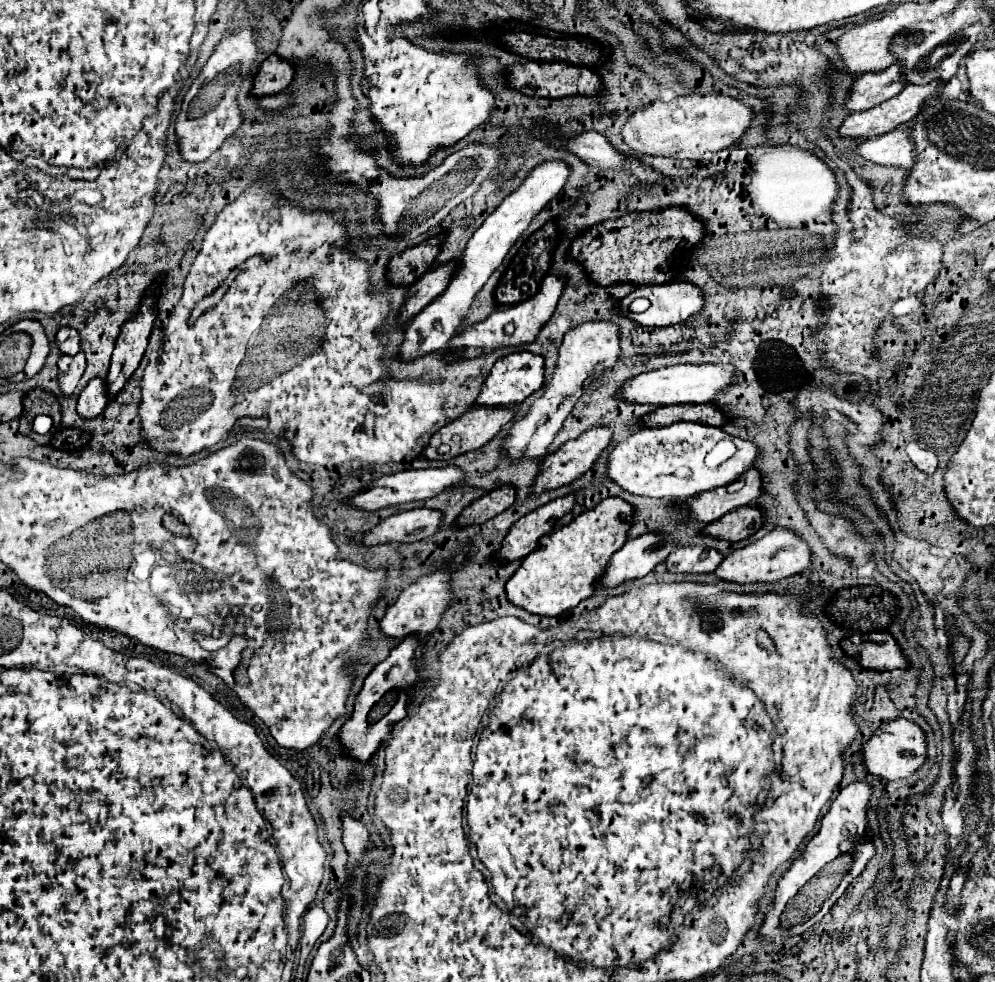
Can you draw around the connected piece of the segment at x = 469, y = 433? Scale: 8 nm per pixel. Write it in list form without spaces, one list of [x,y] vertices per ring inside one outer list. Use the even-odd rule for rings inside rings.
[[[474,406],[474,408],[470,408],[466,414],[462,414],[460,418],[456,418],[456,420],[452,420],[450,424],[442,426],[442,428],[430,438],[430,442],[428,442],[426,448],[422,450],[420,458],[424,458],[424,460],[450,460],[450,458],[456,458],[456,456],[460,456],[460,454],[464,454],[464,452],[478,450],[478,448],[482,448],[486,442],[490,442],[490,440],[494,438],[494,434],[496,434],[504,424],[508,424],[508,422],[514,418],[514,414],[516,414],[516,408],[484,408],[484,406]],[[440,444],[448,444],[448,446],[450,446],[448,454],[444,454],[444,456],[438,456],[438,454],[436,454],[436,450],[438,450]]]

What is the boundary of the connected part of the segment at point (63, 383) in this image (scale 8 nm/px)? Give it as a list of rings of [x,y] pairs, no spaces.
[[[78,352],[76,356],[60,356],[60,360],[58,360],[58,384],[60,384],[60,390],[66,398],[72,396],[84,370],[86,370],[84,352]]]

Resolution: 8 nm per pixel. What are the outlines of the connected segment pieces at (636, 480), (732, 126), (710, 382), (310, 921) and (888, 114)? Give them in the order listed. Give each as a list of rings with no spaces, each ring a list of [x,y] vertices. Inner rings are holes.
[[[676,422],[676,424],[664,426],[664,428],[642,428],[640,432],[628,436],[624,442],[620,442],[608,454],[608,472],[606,474],[612,482],[616,482],[622,490],[626,490],[630,494],[674,500],[674,498],[688,498],[688,496],[734,482],[744,470],[748,470],[752,466],[756,456],[758,456],[758,448],[752,442],[740,440],[736,436],[728,436],[716,426]]]
[[[690,94],[690,96],[676,96],[672,102],[650,102],[646,108],[636,110],[628,122],[622,128],[622,140],[640,154],[648,154],[648,156],[664,156],[664,158],[690,158],[690,160],[698,160],[702,154],[706,152],[718,152],[724,150],[728,146],[732,146],[732,142],[736,142],[750,126],[750,118],[752,118],[752,110],[748,106],[744,106],[740,100],[734,100],[730,96],[716,96],[716,94],[708,94],[708,96],[700,96],[700,94]]]
[[[680,364],[668,366],[652,372],[638,374],[628,378],[618,388],[618,398],[626,404],[652,404],[652,406],[668,406],[668,404],[706,404],[718,392],[728,388],[734,380],[734,370],[730,364],[726,366],[712,366],[712,364]]]
[[[312,906],[306,916],[304,916],[304,926],[302,926],[302,938],[300,938],[300,956],[308,958],[312,952],[316,940],[324,934],[330,918],[322,906]]]
[[[926,84],[926,86],[906,86],[900,96],[878,104],[868,112],[850,114],[844,124],[838,128],[840,138],[868,140],[874,136],[882,136],[892,132],[898,124],[910,122],[918,112],[920,104],[928,98],[928,94],[942,92],[944,84]]]

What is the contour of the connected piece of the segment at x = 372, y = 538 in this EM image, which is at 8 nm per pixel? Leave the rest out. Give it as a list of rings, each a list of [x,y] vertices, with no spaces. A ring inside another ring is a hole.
[[[408,510],[398,512],[394,516],[384,518],[378,522],[372,530],[368,530],[362,536],[364,546],[376,546],[376,544],[388,544],[388,542],[418,542],[432,534],[442,524],[442,514],[438,510]]]

